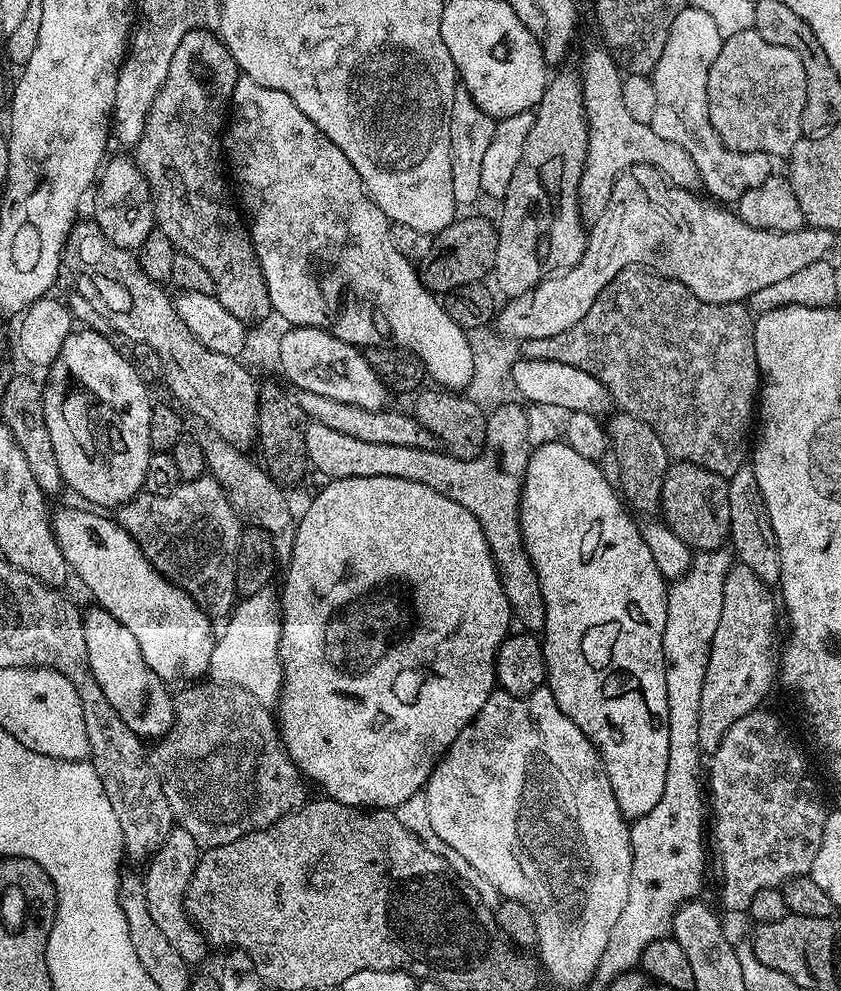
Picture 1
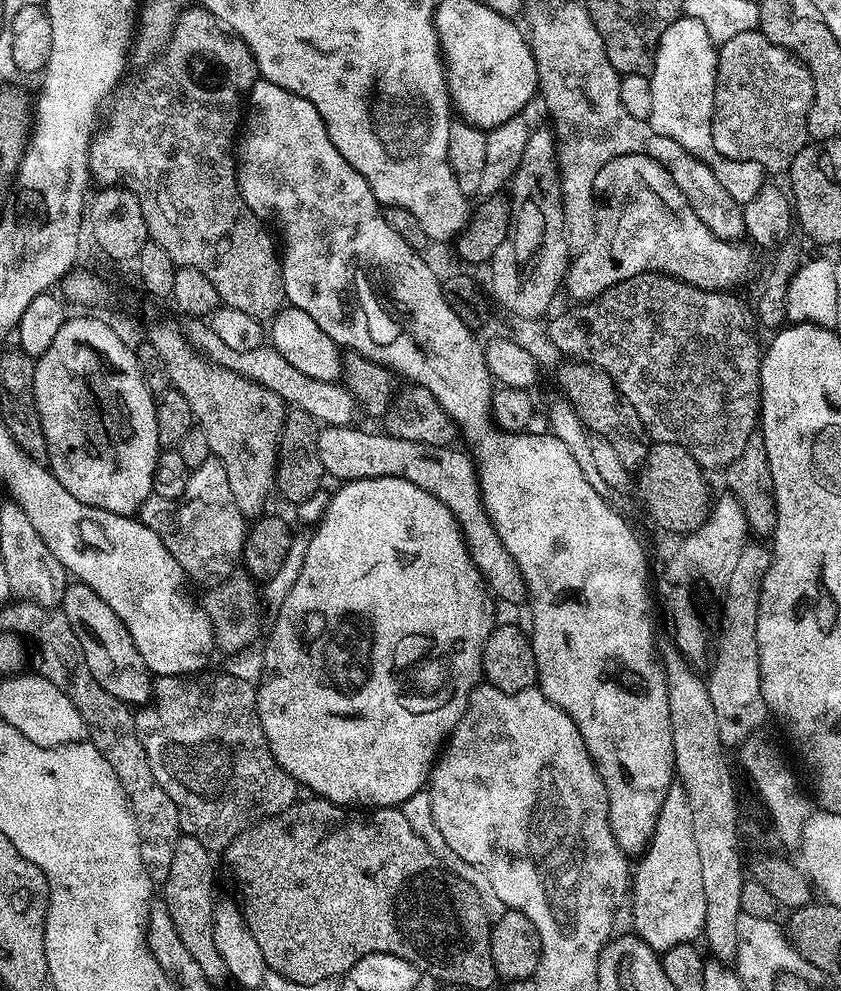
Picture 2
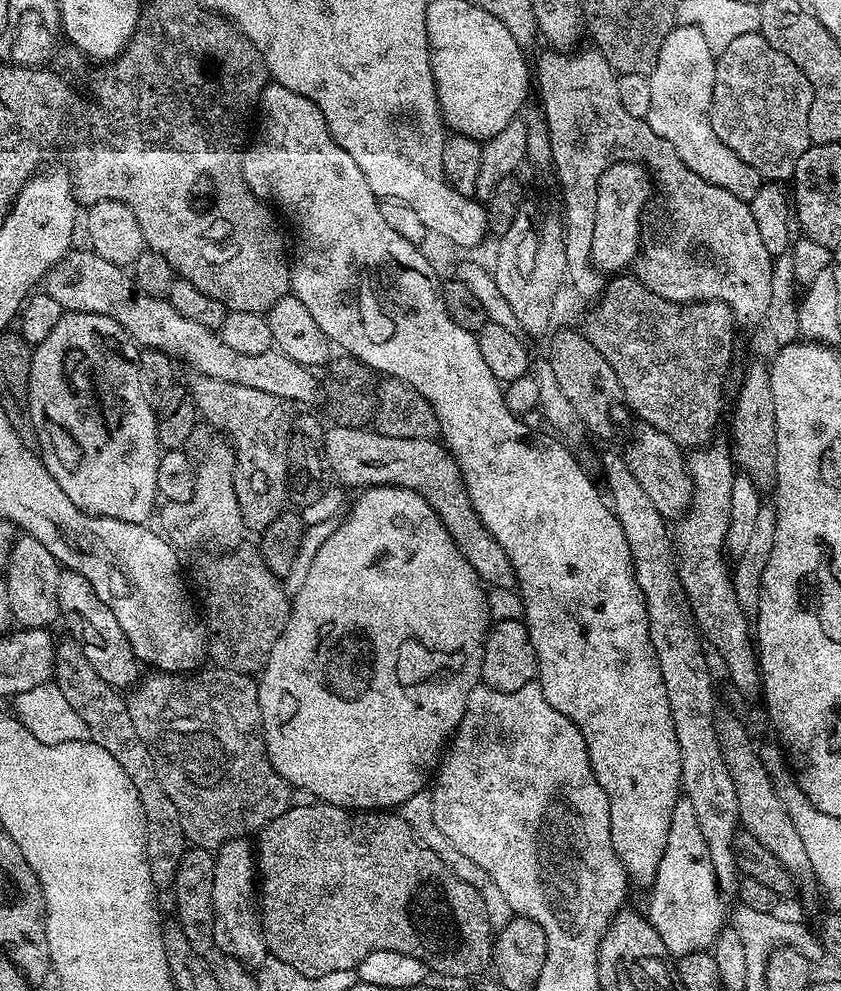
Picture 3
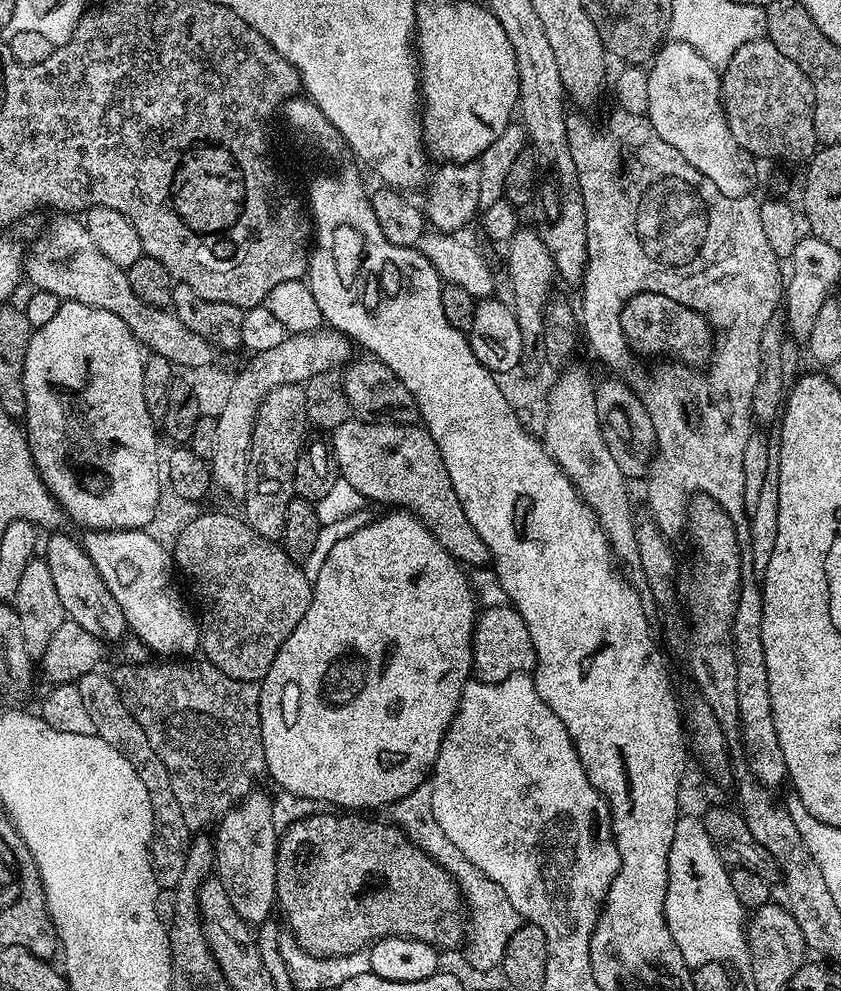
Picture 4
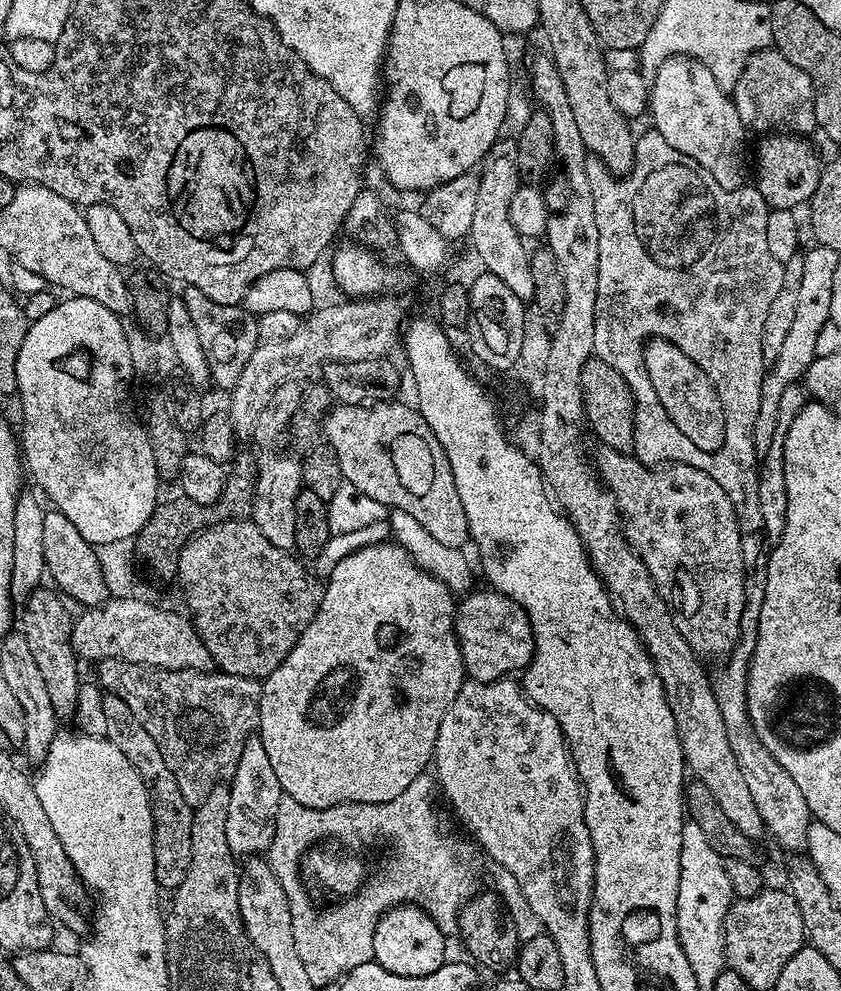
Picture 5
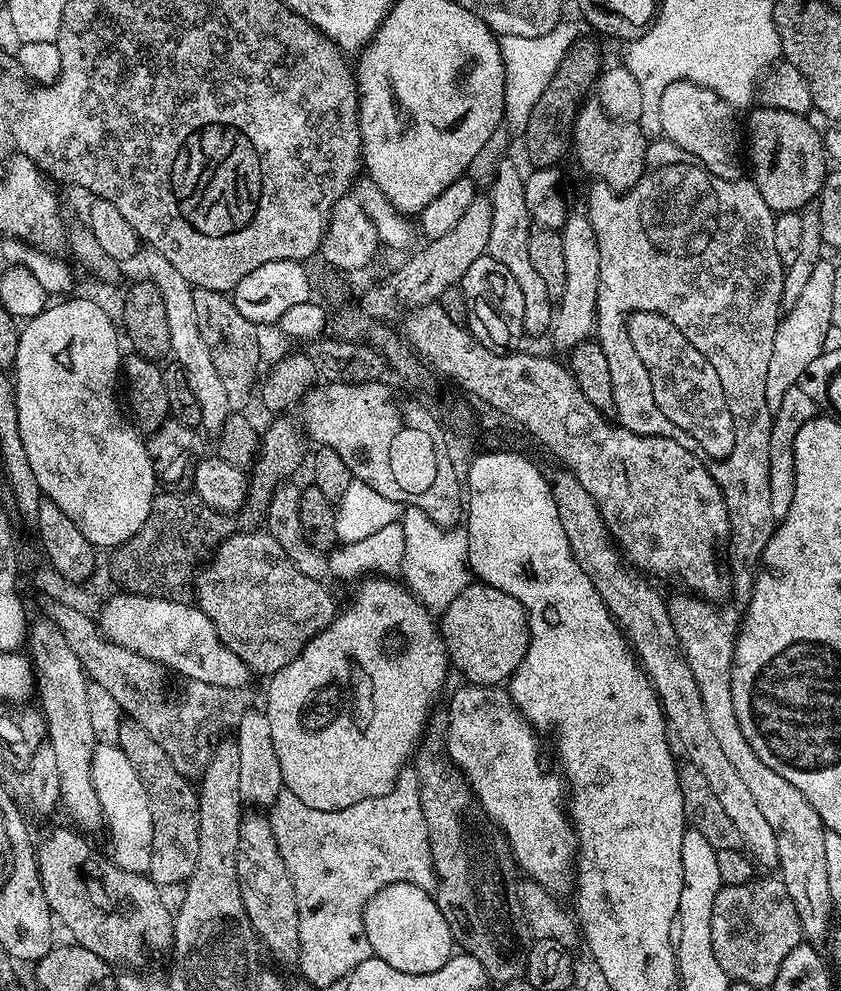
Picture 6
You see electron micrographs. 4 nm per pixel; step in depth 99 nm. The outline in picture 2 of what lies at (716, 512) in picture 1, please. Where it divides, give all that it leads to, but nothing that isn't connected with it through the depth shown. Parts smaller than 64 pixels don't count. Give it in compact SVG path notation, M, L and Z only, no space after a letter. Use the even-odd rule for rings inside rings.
M653 443L647 462L638 474L640 496L652 515L652 520L668 532L687 534L698 530L706 522L714 503L714 492L708 489L705 469L682 446ZM640 476L640 480L639 480Z

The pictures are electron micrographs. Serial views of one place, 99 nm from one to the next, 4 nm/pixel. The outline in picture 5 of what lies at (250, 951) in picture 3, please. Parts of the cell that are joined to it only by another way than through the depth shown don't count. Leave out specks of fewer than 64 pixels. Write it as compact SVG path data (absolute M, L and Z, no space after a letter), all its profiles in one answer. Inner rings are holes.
M259 735L249 736L246 746L242 748L242 758L238 758L231 776L226 842L230 842L230 850L237 858L252 858L267 853L272 846L278 802L282 793L278 774L274 774L274 766L270 766L270 754L266 752L266 746L260 741Z

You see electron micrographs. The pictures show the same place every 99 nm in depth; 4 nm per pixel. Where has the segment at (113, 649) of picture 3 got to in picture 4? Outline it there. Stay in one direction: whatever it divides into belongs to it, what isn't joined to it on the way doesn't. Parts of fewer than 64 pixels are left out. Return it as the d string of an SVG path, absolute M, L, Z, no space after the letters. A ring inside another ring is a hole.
M52 536L45 548L43 545L42 558L46 566L50 566L50 575L58 599L62 601L65 617L78 622L82 630L94 634L102 642L123 641L129 627L122 606L118 606L118 602L114 602L114 594L106 590L106 582L102 582L102 574L98 574L94 562L90 562L88 551L83 543L77 537L75 540L72 536Z

